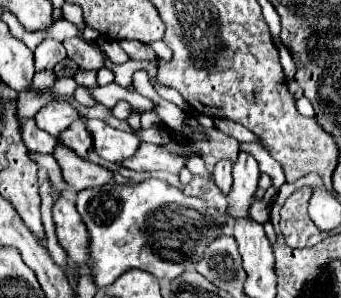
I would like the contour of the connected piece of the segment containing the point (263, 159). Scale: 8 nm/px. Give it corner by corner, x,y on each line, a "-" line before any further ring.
240,143
239,148
254,156
258,161
260,172
267,174
272,179
272,185
276,189
285,183
285,174
281,165
259,144

